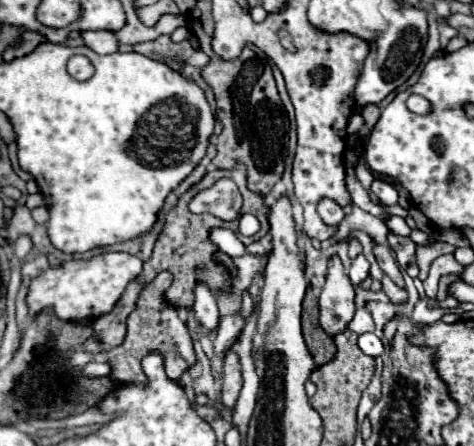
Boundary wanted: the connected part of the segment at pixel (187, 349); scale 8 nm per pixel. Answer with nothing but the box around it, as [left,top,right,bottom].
[107,272,195,384]

